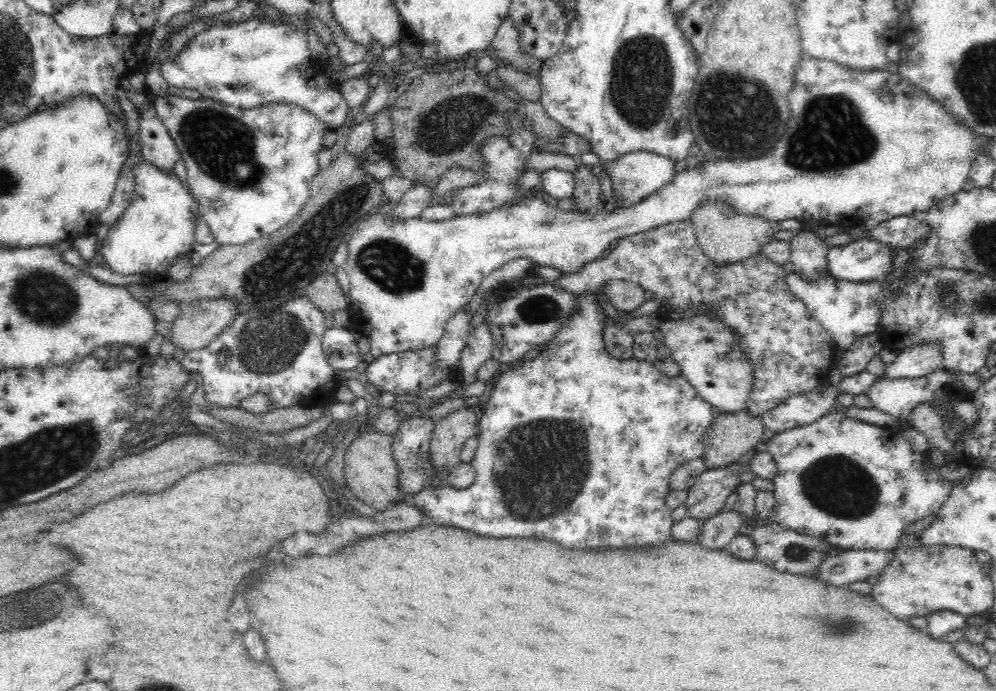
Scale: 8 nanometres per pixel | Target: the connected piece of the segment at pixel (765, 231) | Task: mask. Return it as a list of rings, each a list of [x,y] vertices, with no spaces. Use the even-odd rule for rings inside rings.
[[[702,200],[692,210],[690,220],[704,255],[720,268],[760,253],[766,244],[772,244],[774,234],[780,230],[778,222],[755,217],[740,217],[729,204],[719,200]]]

